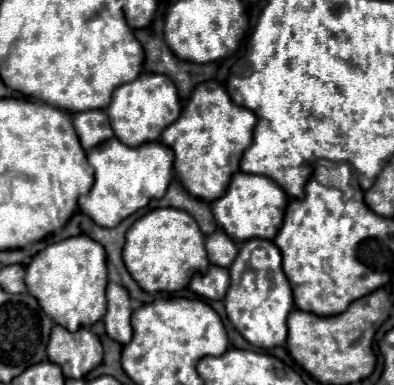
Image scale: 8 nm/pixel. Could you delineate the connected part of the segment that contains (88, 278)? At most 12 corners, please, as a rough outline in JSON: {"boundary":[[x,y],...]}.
{"boundary":[[85,234],[27,266],[29,294],[69,332],[105,314],[105,248]]}

